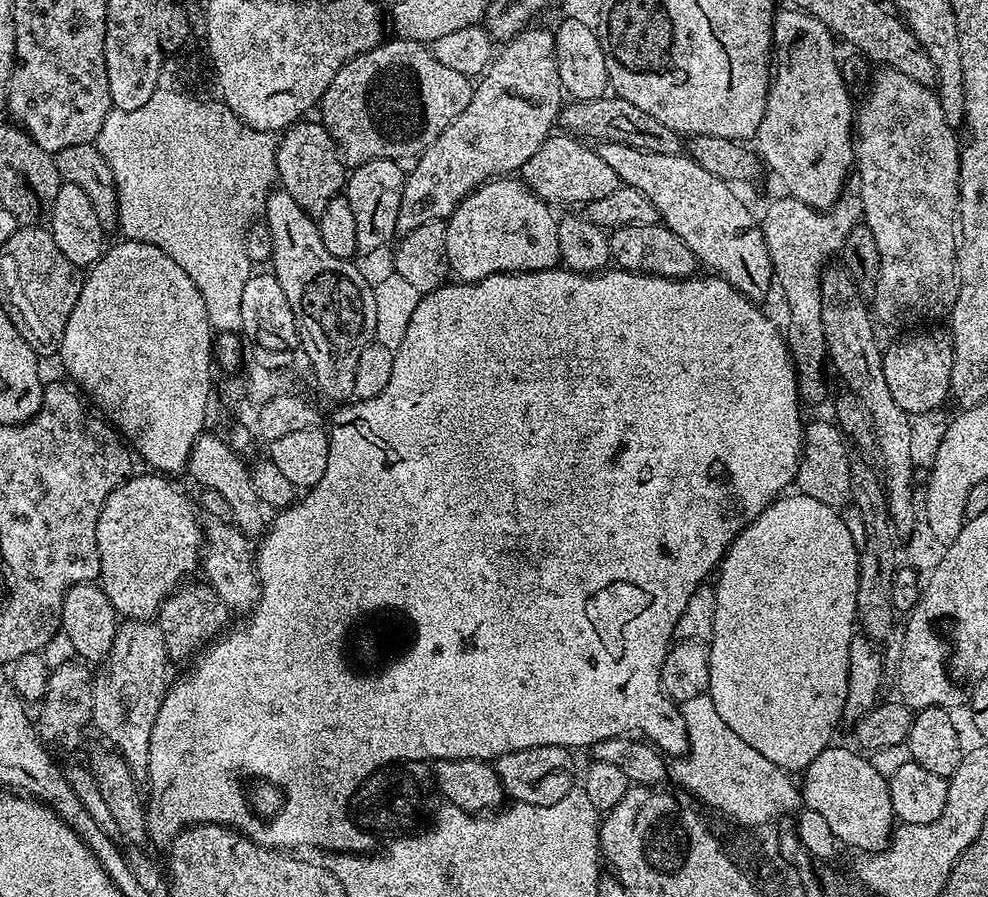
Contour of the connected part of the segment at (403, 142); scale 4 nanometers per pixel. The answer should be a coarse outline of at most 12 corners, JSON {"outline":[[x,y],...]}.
{"outline":[[427,43],[346,61],[319,123],[345,165],[419,156],[473,81]]}

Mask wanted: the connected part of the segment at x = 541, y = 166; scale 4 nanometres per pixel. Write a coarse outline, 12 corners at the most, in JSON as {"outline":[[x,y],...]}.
{"outline":[[553,134],[522,169],[549,206],[587,206],[621,186],[595,147]]}

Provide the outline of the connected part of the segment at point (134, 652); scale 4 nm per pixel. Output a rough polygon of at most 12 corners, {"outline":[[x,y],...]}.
{"outline":[[125,619],[92,677],[91,727],[148,767],[170,686],[159,623]]}

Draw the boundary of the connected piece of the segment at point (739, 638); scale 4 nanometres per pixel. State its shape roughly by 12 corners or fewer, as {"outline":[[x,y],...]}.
{"outline":[[781,495],[714,580],[707,695],[762,758],[833,743],[858,628],[843,515]]}

